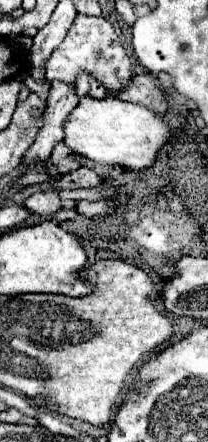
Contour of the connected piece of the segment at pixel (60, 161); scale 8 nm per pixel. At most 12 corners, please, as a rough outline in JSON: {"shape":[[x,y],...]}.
{"shape":[[64,142],[54,146],[50,162],[58,174],[80,168]]}

